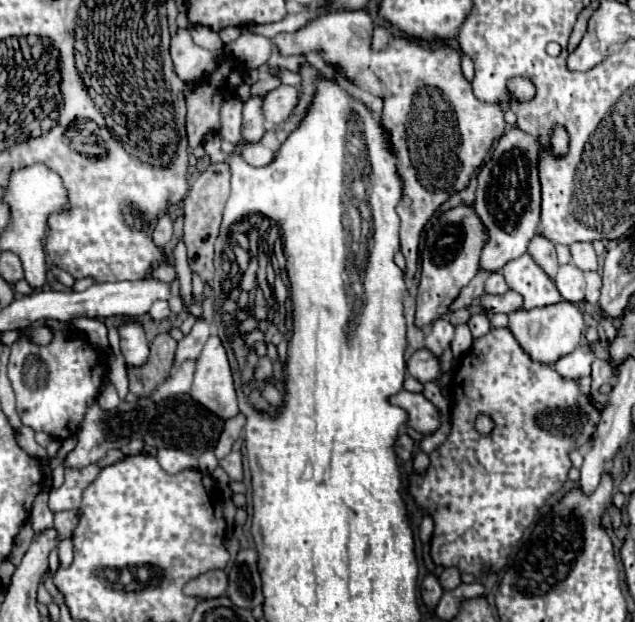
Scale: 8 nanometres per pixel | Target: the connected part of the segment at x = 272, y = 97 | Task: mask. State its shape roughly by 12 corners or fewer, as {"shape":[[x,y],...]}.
{"shape":[[297,87],[265,93],[261,111],[267,127],[291,115]]}

